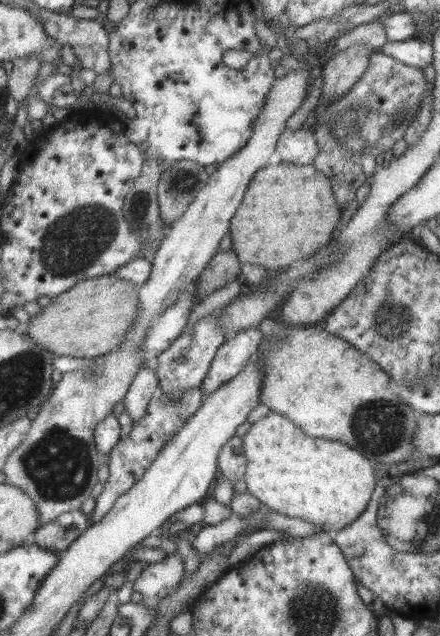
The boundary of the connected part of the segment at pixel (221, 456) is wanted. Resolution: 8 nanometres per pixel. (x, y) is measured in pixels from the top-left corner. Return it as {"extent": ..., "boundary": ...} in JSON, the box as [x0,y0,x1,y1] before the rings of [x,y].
{"extent":[216,436,246,485],"boundary":[[[232,436],[218,450],[216,458],[218,478],[228,480],[232,485],[241,478],[246,470],[246,457],[242,454],[242,440]]]}

